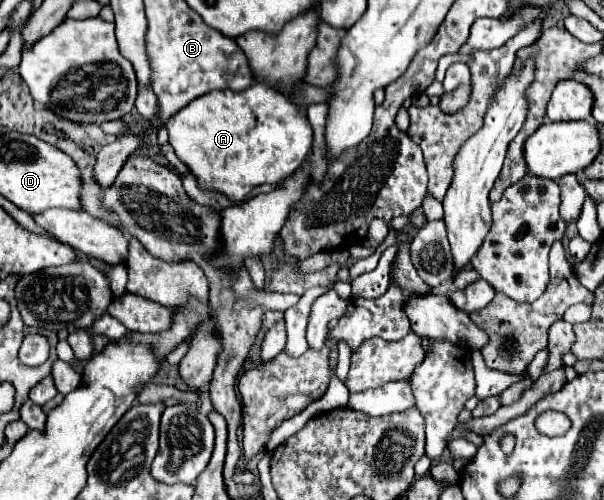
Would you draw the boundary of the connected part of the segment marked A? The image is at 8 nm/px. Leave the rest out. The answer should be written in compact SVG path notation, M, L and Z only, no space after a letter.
M259 82L245 92L221 90L195 98L167 122L167 130L169 144L173 146L179 160L187 164L189 172L197 178L199 188L207 192L219 192L231 202L241 202L255 186L277 184L295 174L295 170L307 160L313 146L313 128L297 104Z

